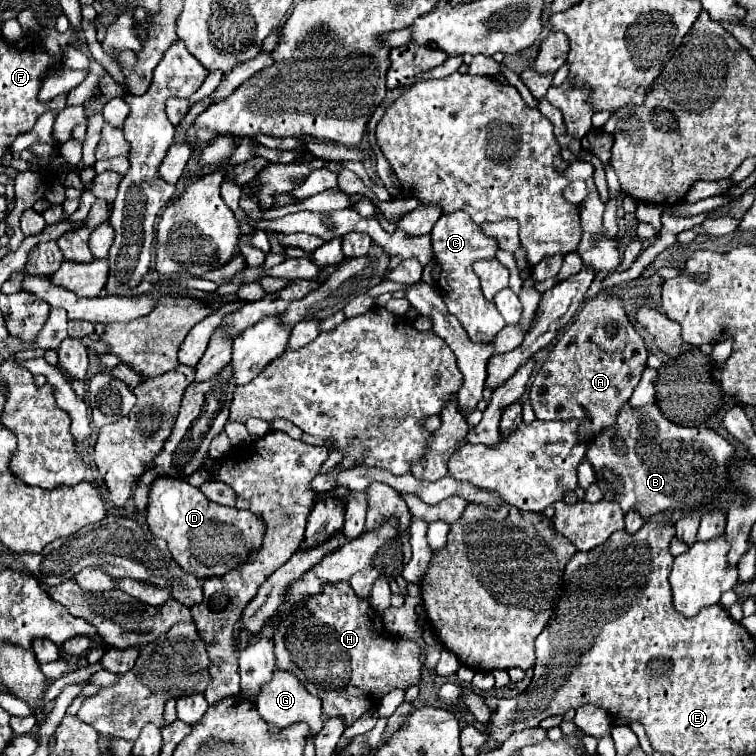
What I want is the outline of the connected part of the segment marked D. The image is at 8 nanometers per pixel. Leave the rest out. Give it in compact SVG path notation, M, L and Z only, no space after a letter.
M157 478L149 490L147 504L149 530L163 538L173 560L199 580L223 576L249 562L253 550L259 550L265 538L265 522L251 510L239 510L211 502L199 488L177 478Z

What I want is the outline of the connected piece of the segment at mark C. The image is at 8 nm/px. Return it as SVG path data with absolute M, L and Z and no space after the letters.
M453 212L437 220L437 224L431 230L431 244L433 258L441 266L441 274L435 286L439 288L447 310L461 322L461 326L465 326L473 342L491 342L493 336L505 326L505 320L501 318L493 302L487 302L483 298L479 278L473 272L473 264L477 260L493 260L499 252L497 240L485 236L477 224L469 222L469 216L465 212Z

